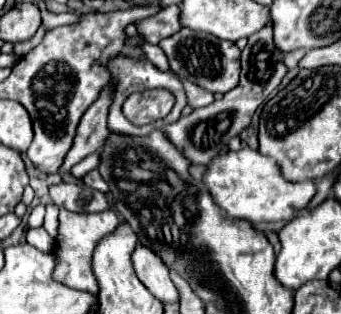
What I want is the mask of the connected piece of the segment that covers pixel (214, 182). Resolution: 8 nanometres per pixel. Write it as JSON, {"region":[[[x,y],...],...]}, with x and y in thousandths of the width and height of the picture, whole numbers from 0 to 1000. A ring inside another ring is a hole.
{"region":[[[730,468],[701,481],[660,481],[607,519],[595,583],[613,602],[630,653],[642,653],[672,691],[718,697],[730,710],[836,704],[871,685],[924,615],[924,583],[848,583],[812,551],[812,519]]]}

